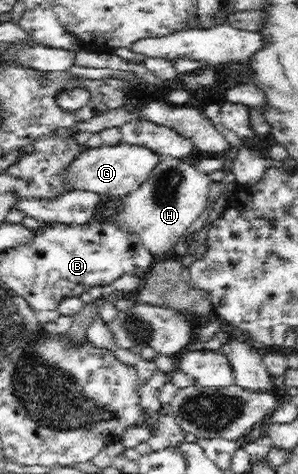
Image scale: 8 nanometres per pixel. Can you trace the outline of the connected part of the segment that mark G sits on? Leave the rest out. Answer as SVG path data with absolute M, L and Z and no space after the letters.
M117 143L100 147L86 147L73 158L67 169L59 174L58 185L64 192L87 192L121 200L131 197L147 181L151 171L159 164L160 156L152 149L139 145Z

